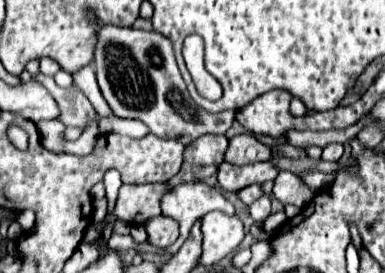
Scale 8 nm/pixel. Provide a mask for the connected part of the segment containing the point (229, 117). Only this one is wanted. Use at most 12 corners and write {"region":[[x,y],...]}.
{"region":[[103,25],[95,73],[113,115],[161,139],[225,133],[195,107],[167,37]]}

